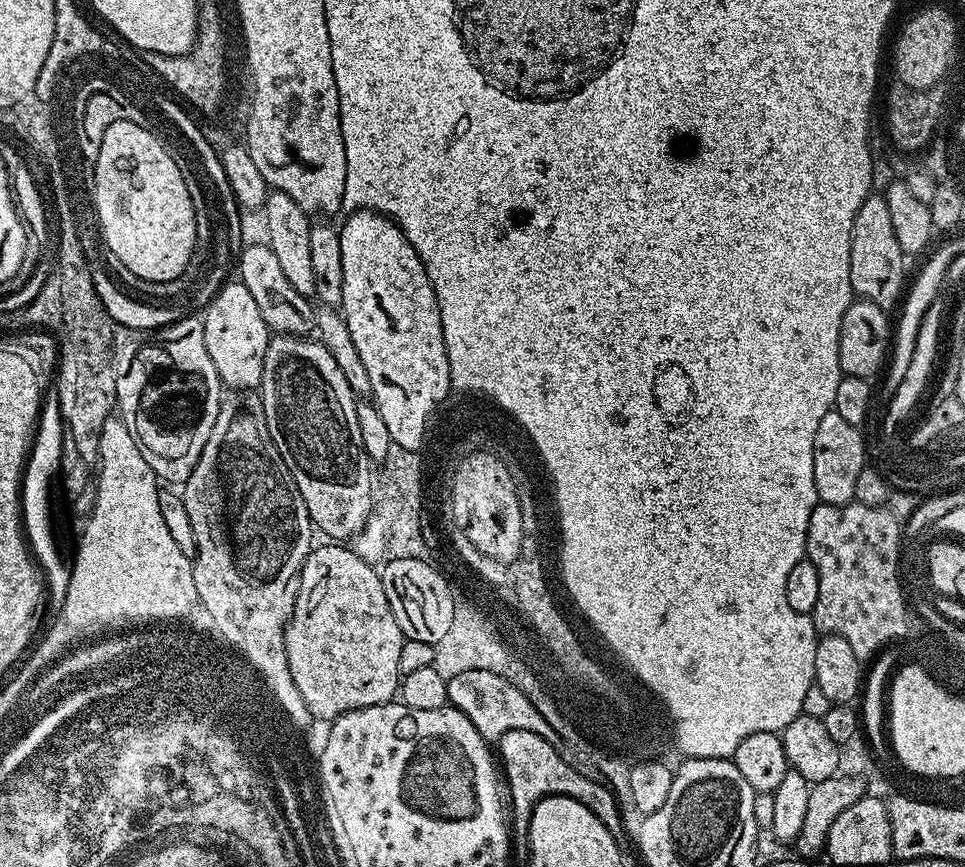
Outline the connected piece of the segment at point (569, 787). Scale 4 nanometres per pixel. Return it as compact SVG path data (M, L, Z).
M512 730L498 741L498 756L506 756L506 763L502 765L502 776L506 786L514 786L514 782L536 782L536 786L556 786L546 788L544 796L569 796L582 802L582 806L586 806L590 814L594 814L603 822L608 833L616 840L616 845L621 850L627 849L628 836L624 833L626 816L617 804L615 793L595 775L581 770L576 764L565 759L557 745L546 742L546 738L538 738L538 734L530 734L530 730Z

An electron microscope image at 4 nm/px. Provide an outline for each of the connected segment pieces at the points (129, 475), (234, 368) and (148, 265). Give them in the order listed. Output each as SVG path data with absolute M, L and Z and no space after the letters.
M117 418L108 419L106 426L102 430L102 438L100 439L100 455L98 457L98 465L100 464L100 481L94 484L94 499L92 501L92 509L87 513L88 525L84 528L84 533L80 536L80 545L76 548L76 561L72 564L72 577L68 580L68 589L62 596L62 602L66 606L67 623L73 629L76 627L81 632L81 637L92 638L97 634L103 633L107 626L113 622L122 622L126 619L140 620L143 617L157 617L164 621L184 620L187 612L191 610L192 604L197 603L196 591L194 590L194 574L192 573L192 560L186 554L182 554L182 550L178 550L174 538L170 538L170 530L166 530L166 521L162 519L162 510L160 509L160 495L158 478L150 470L150 466L146 464L142 458L139 447L134 446L134 437L132 429L127 423L124 424Z
M239 282L225 283L203 309L202 319L206 354L210 354L214 362L214 370L220 375L221 385L232 390L255 389L262 378L270 329L262 314L258 314L258 306L250 290L246 290L246 286Z
M116 121L102 136L101 148L98 150L98 160L96 173L94 174L94 192L92 203L95 204L98 218L104 220L106 233L106 243L112 244L112 249L119 254L120 259L125 260L128 268L132 268L139 276L145 276L146 282L170 282L174 278L181 276L186 270L187 263L191 261L191 254L195 250L196 230L195 230L195 210L192 205L190 192L186 183L182 180L182 170L175 164L175 160L168 153L168 148L154 134L147 130L142 130L130 121Z

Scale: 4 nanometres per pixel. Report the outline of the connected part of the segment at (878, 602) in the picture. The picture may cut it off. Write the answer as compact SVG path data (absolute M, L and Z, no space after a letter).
M855 502L843 506L817 503L810 514L810 526L806 534L806 559L814 566L814 570L818 570L818 602L810 614L812 625L816 627L817 633L846 638L854 654L861 658L872 658L880 640L904 630L904 609L901 608L893 571L897 557L902 553L902 524L888 510L884 506L875 508Z

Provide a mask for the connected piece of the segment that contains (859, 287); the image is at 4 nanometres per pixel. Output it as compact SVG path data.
M869 194L862 206L858 206L858 214L854 214L854 230L850 230L850 286L853 293L882 309L896 308L906 288L904 260L906 254L894 235L886 198L883 194Z

